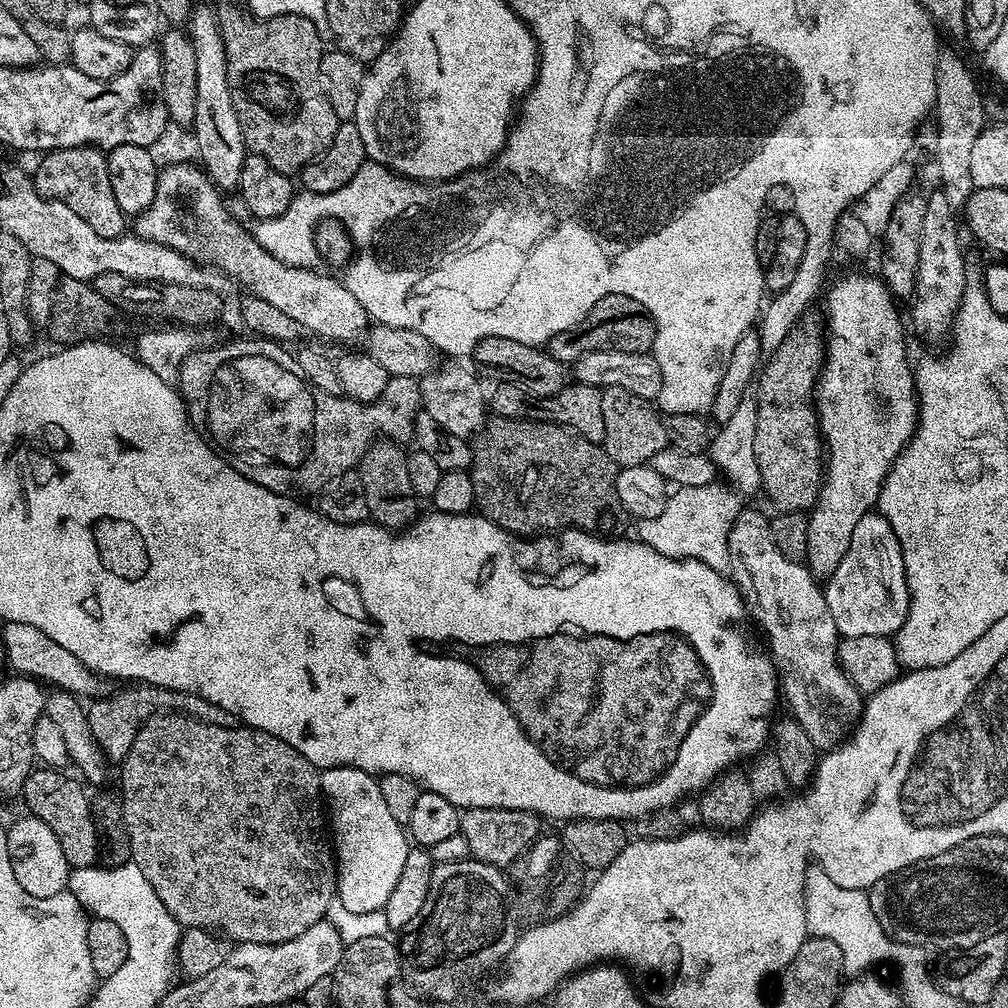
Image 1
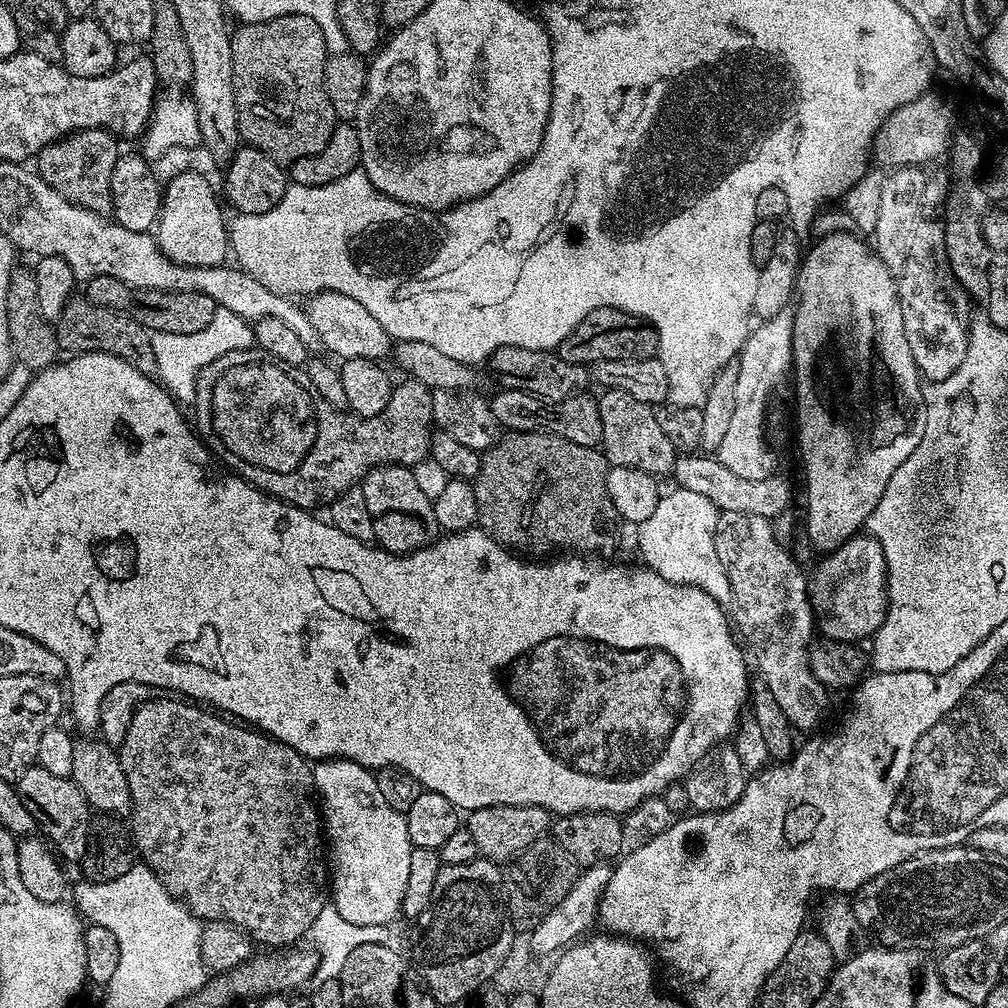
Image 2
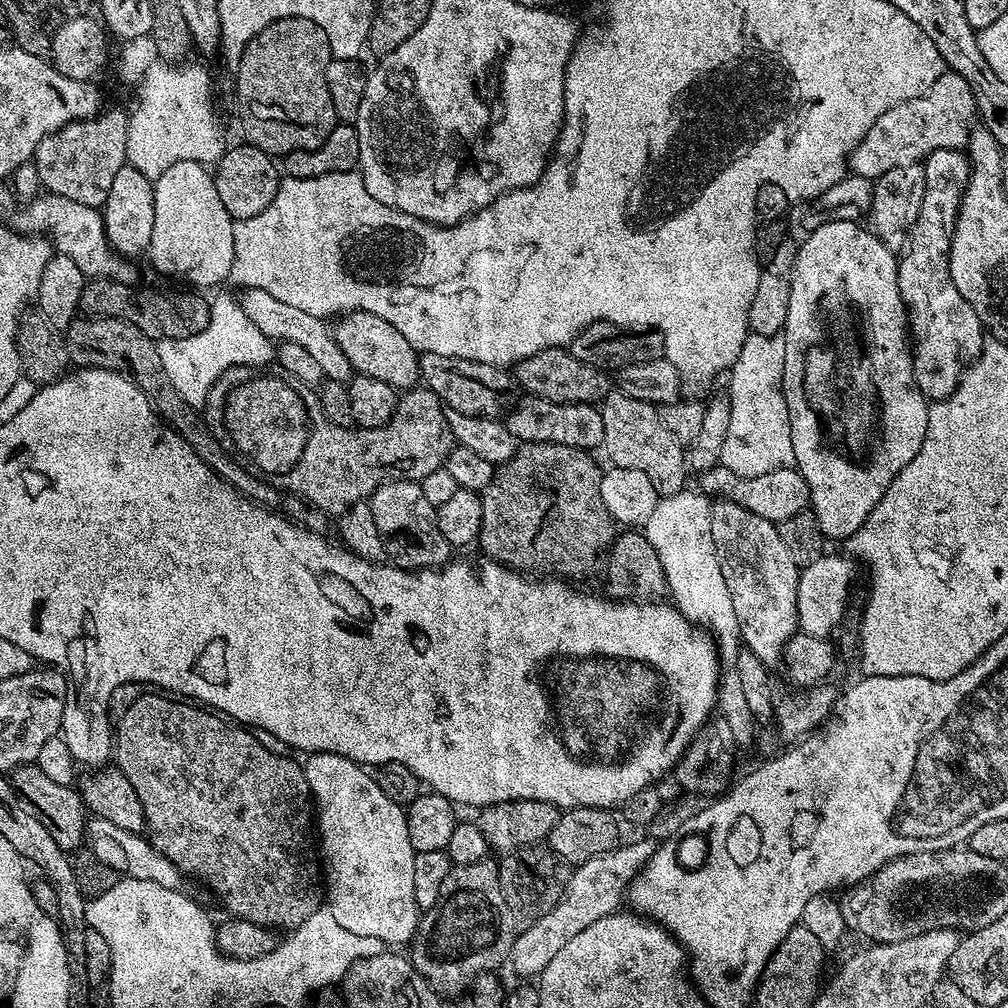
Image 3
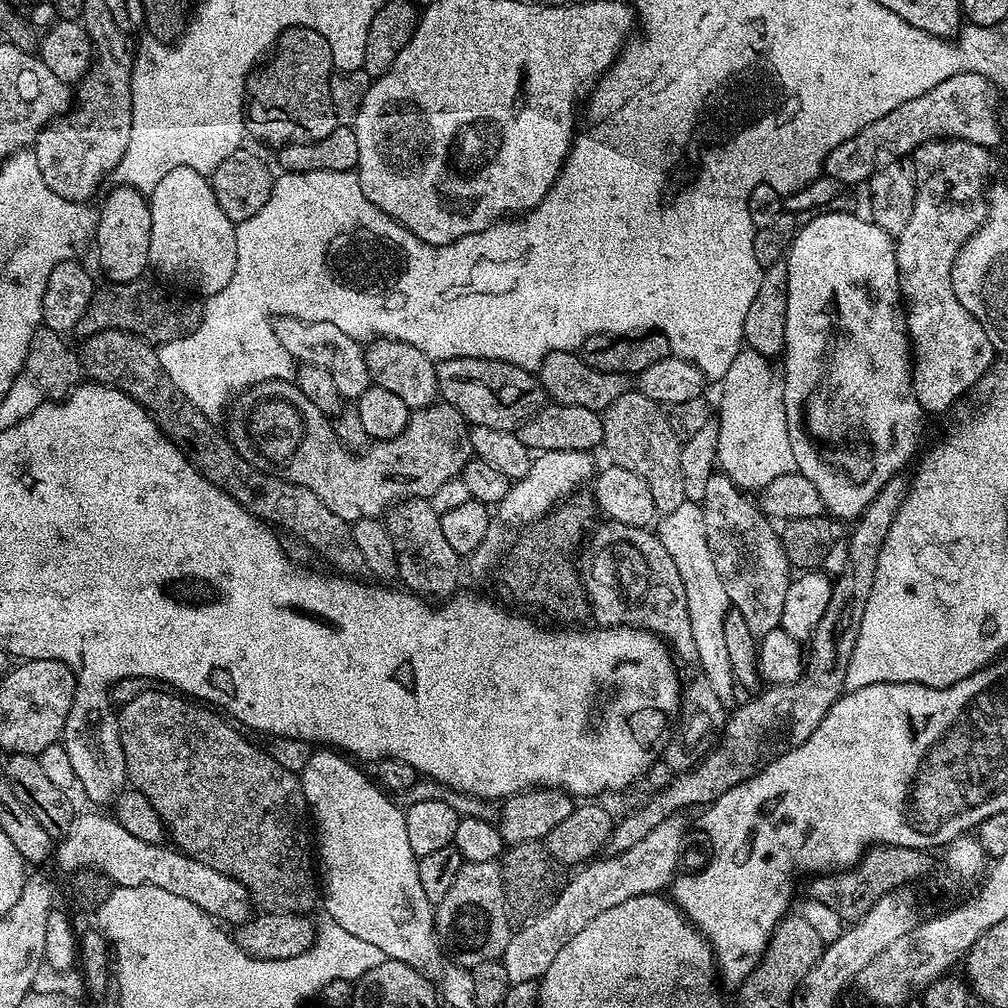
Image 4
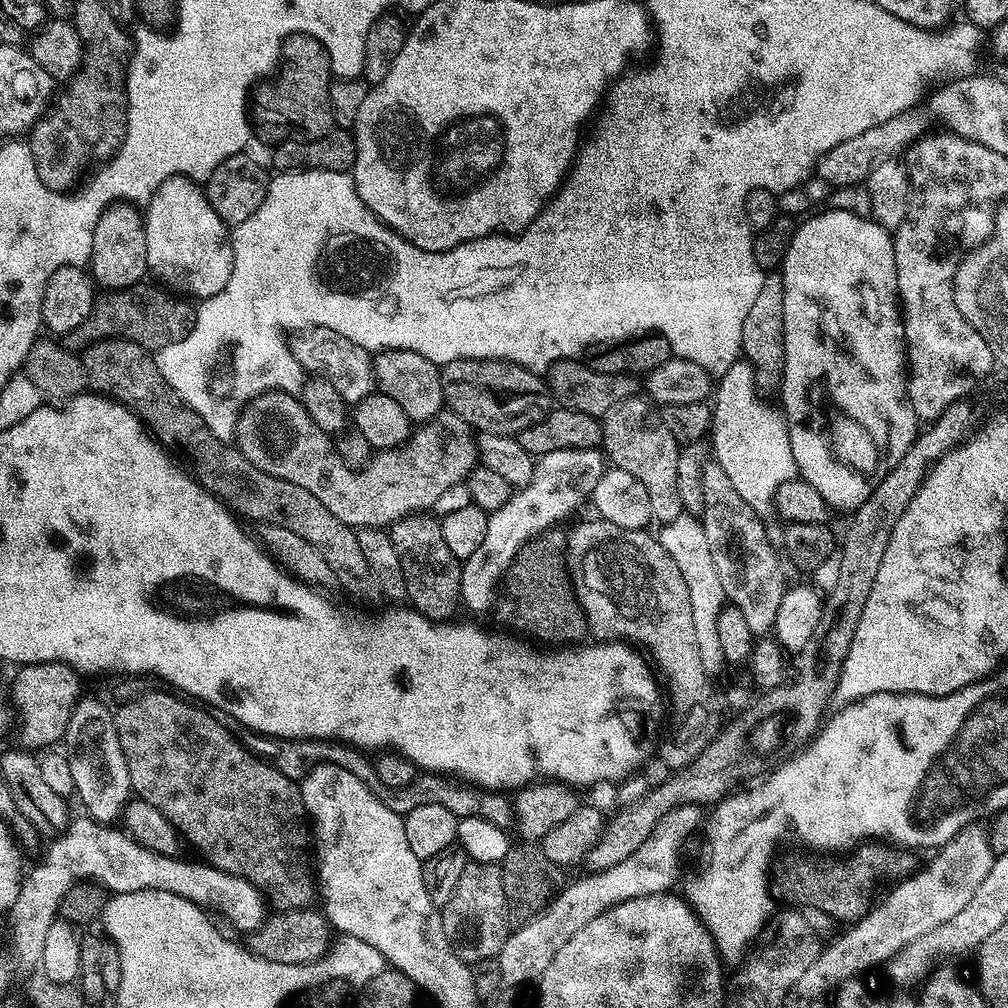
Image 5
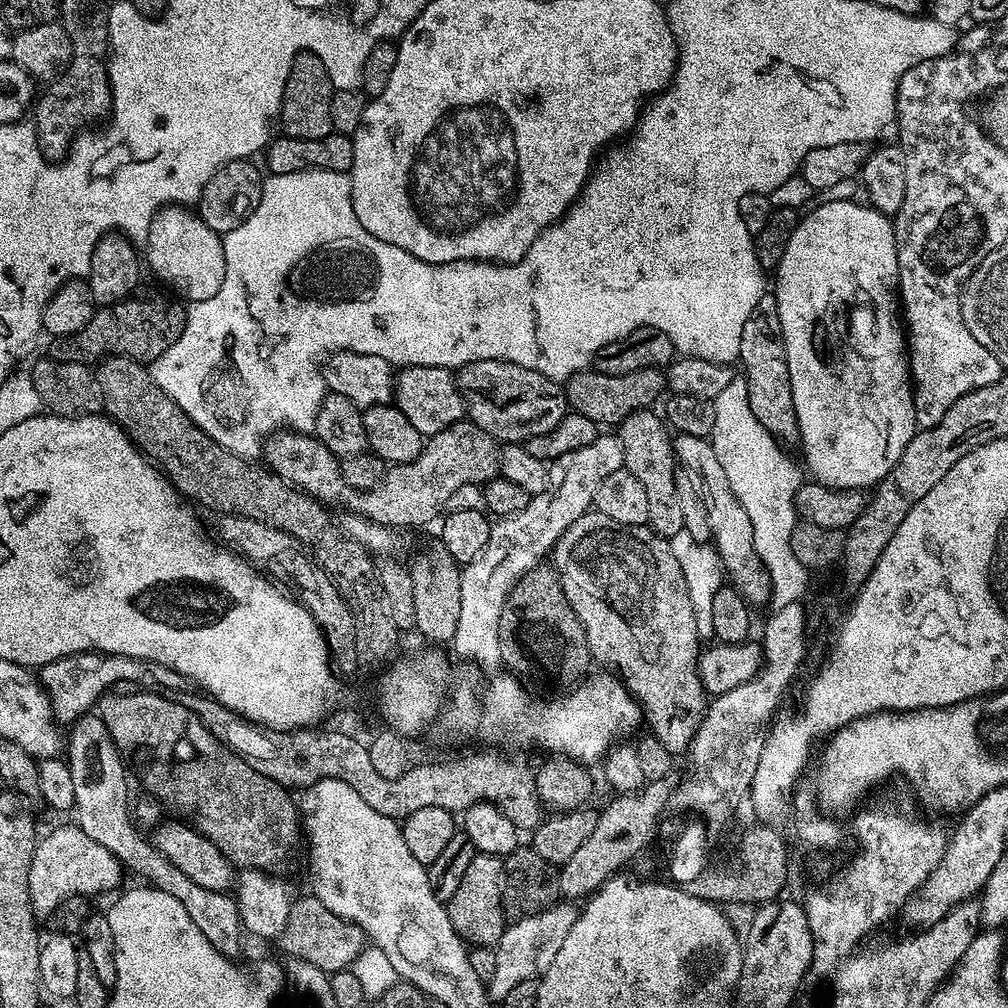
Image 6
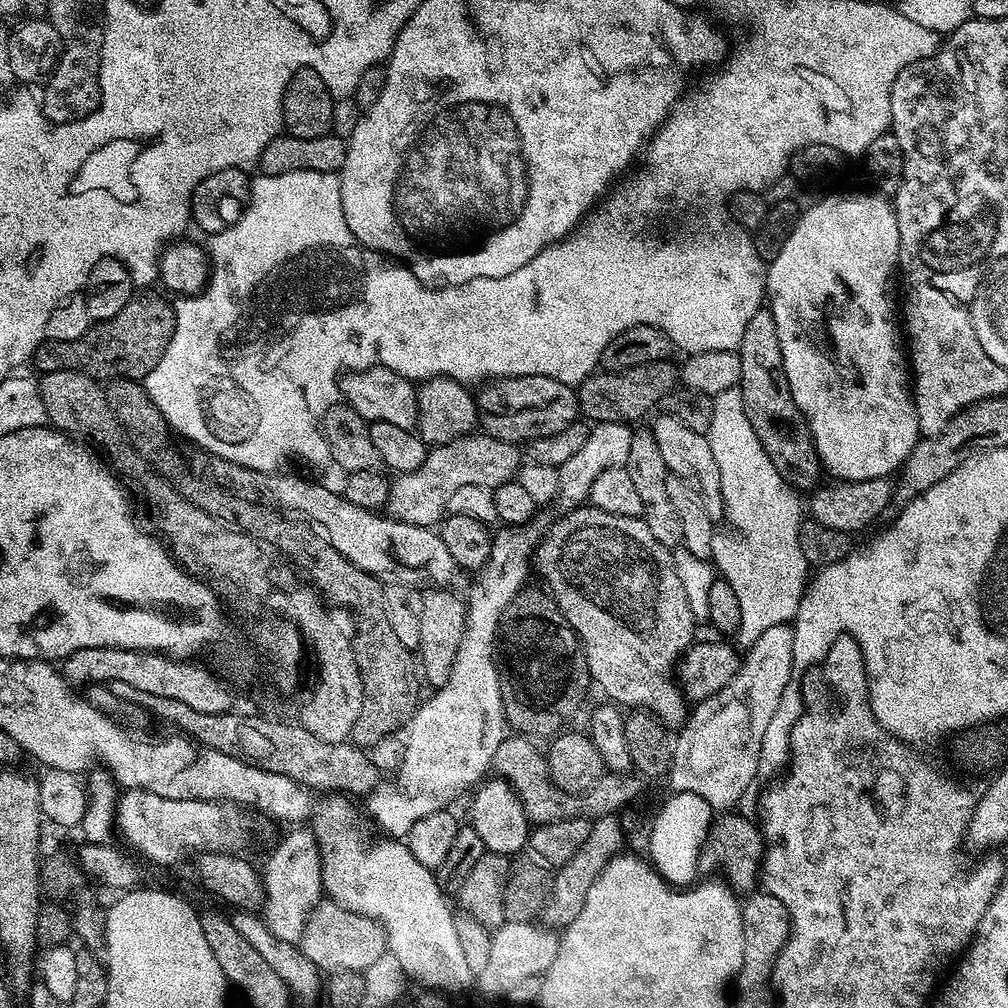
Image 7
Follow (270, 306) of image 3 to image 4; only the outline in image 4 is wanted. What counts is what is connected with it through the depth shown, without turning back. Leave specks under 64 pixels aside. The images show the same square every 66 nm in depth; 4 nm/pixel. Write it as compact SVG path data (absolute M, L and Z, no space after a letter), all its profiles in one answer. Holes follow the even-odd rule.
M282 316L275 321L274 331L278 342L282 342L282 346L292 356L293 361L318 366L318 370L326 370L326 374L334 378L334 386L338 386L345 401L357 401L372 384L361 341L338 330L338 326L330 322L306 322L293 316Z

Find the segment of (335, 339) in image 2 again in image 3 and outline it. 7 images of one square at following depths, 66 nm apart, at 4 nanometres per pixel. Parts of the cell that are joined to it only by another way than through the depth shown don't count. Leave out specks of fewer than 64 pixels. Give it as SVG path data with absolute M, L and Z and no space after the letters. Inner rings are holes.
M350 312L335 321L334 331L342 354L350 358L357 373L386 382L397 390L415 388L421 383L418 350L386 318L378 318L373 312Z

